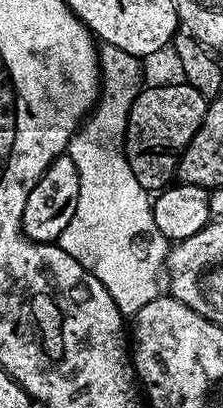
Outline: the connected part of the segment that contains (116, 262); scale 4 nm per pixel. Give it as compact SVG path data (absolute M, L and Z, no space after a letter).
M102 46L99 62L101 85L96 104L67 148L71 161L79 169L79 205L75 205L75 213L67 221L59 245L111 293L122 316L135 317L162 290L165 258L169 256L171 243L159 233L150 192L135 181L135 173L131 173L125 156L127 117L131 105L135 105L135 97L143 89L142 60L123 53L123 49Z

